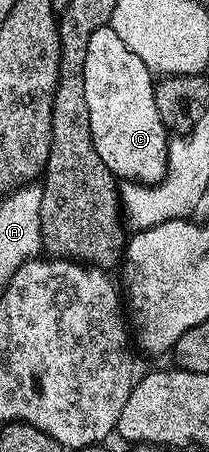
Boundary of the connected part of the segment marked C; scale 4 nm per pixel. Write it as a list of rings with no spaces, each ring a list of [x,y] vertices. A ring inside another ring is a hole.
[[[112,27],[101,28],[88,38],[88,58],[84,58],[84,102],[88,102],[88,122],[92,134],[92,146],[100,154],[100,162],[119,181],[136,184],[159,184],[168,166],[168,129],[156,110],[154,97],[155,77],[150,68],[124,46],[120,34]]]

